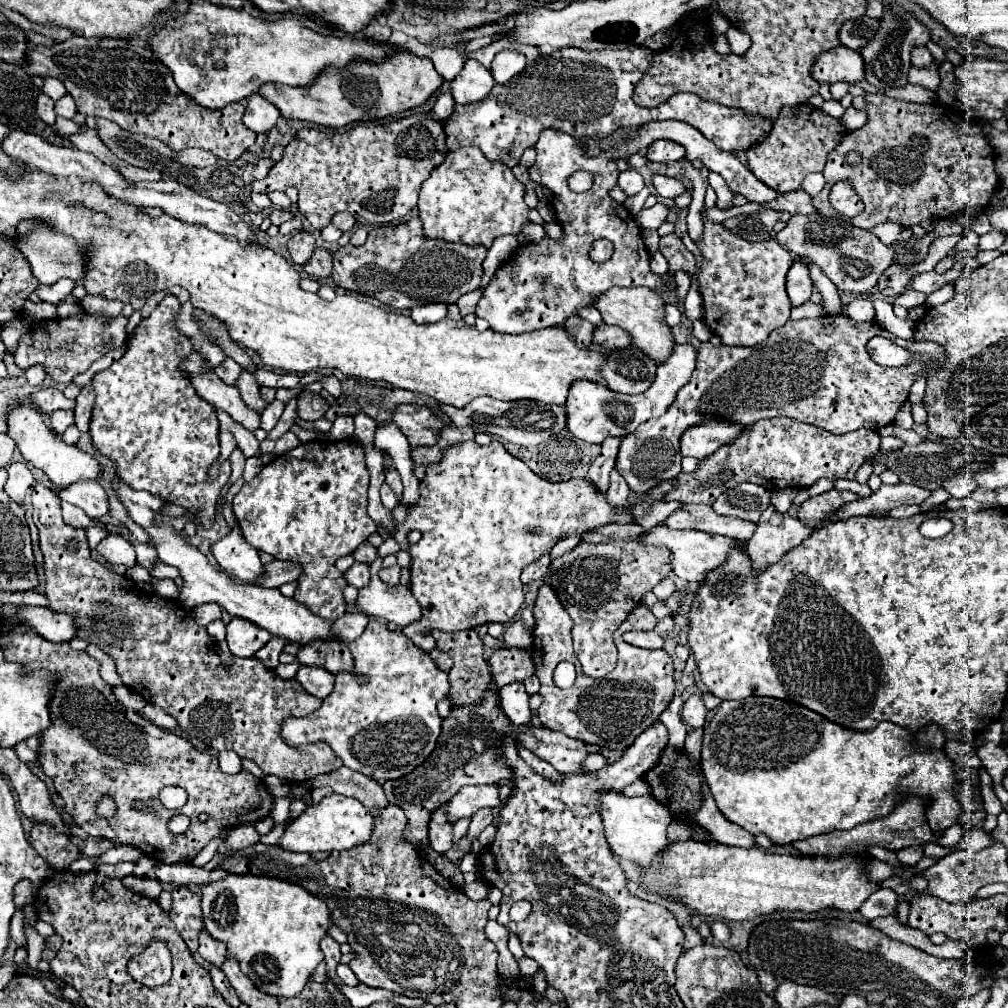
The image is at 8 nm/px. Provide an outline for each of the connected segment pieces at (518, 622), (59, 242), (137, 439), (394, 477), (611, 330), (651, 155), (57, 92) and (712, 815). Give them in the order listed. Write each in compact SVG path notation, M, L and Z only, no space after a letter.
M515 618L503 634L505 644L509 644L511 648L523 648L523 646L531 646L533 644L533 636L531 632L525 628L525 622L521 618Z
M37 228L37 232L29 236L29 240L13 242L25 254L31 264L33 276L41 284L55 284L59 278L71 278L81 282L81 276L85 274L85 264L81 264L81 252L77 252L77 244L73 244L73 240L65 240L65 236L53 236L53 232L45 232L45 228Z
M167 296L149 318L141 320L135 334L129 336L127 352L123 358L113 362L107 370L95 374L93 388L97 400L93 406L89 434L93 438L93 446L117 464L117 472L125 484L137 490L147 490L153 496L161 496L163 502L183 506L189 516L195 516L193 520L199 526L211 528L219 492L231 476L231 466L229 462L223 462L217 478L207 476L211 464L219 460L219 420L213 406L201 400L197 392L193 392L187 374L179 368L183 358L193 352L189 338L181 336L175 328L175 316L179 308L181 304L177 298Z
M385 456L385 460L387 460L387 467L384 470L384 474L387 474L387 476L385 476L385 481L393 488L398 498L402 499L403 484L400 475L397 470L393 468L393 460L391 460L389 456Z
M601 324L597 328L597 332L593 334L593 342L603 346L605 350L615 350L615 348L629 348L633 346L631 342L631 334L623 328L617 328L617 326L607 326L607 324Z
M657 140L647 148L647 158L651 162L663 162L669 164L673 160L681 160L685 156L685 150L671 140Z
M45 78L43 94L47 94L51 100L57 100L57 98L65 96L65 86L63 86L63 82L57 82L55 78Z
M707 784L703 788L703 792L705 792L705 806L695 816L697 824L701 824L703 828L707 828L707 832L711 834L711 838L715 842L719 842L719 844L743 846L743 848L755 846L755 836L751 836L749 832L737 828L729 820L725 820L725 816L717 808L717 804L715 804L715 800L713 800Z

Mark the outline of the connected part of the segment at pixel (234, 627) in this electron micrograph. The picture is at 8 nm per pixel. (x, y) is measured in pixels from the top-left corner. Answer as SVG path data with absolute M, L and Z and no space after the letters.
M233 618L227 624L229 650L239 658L251 658L267 642L269 642L269 632L261 632L261 628L249 624L249 620Z

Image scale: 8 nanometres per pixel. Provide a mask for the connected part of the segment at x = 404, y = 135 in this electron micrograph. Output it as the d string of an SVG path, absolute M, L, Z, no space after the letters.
M411 114L411 116L405 116L405 118L399 118L399 120L391 120L389 124L381 124L381 126L367 126L367 124L357 124L345 132L321 132L317 128L303 128L297 132L297 136L285 146L285 152L283 152L283 158L271 168L269 176L261 182L253 182L251 184L251 190L253 192L285 192L289 186L295 186L299 190L299 212L309 220L309 224L315 228L315 230L323 230L331 218L337 214L337 212L349 212L355 216L355 220L359 224L391 224L391 222L399 222L401 218L405 218L415 206L417 206L417 198L419 198L419 190L421 190L421 184L429 178L431 170L437 168L445 156L447 156L447 146L445 146L445 132L441 128L441 124L433 118L429 118L427 114Z

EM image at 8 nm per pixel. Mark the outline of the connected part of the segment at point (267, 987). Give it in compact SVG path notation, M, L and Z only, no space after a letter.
M229 874L225 880L203 886L201 908L207 934L227 946L227 956L235 958L241 972L265 994L297 996L315 966L323 962L319 940L327 934L329 912L323 900L297 884Z

